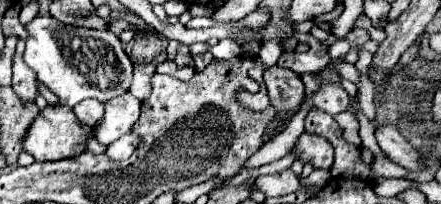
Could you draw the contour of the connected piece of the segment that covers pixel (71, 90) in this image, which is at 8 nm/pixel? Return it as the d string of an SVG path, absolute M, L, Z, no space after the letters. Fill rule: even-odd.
M37 16L27 26L29 38L23 60L37 72L37 78L59 98L63 106L77 106L81 100L95 98L107 102L129 92L133 80L133 64L111 30L71 28L59 24L51 16Z

